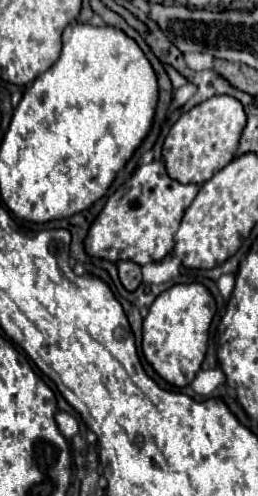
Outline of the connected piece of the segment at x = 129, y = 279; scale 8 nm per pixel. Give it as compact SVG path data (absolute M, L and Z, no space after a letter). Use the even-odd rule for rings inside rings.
M119 261L119 279L127 291L135 291L141 285L141 267L133 261Z

